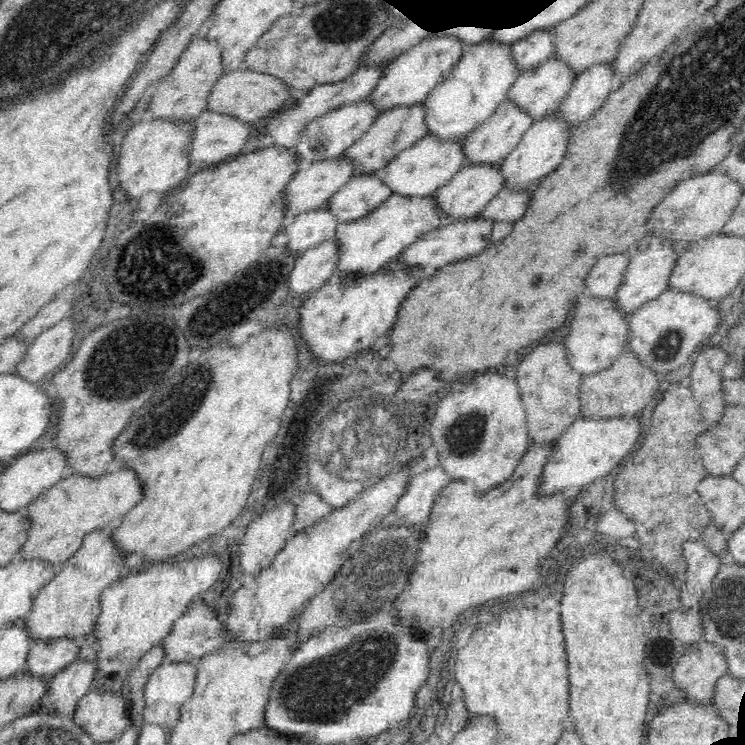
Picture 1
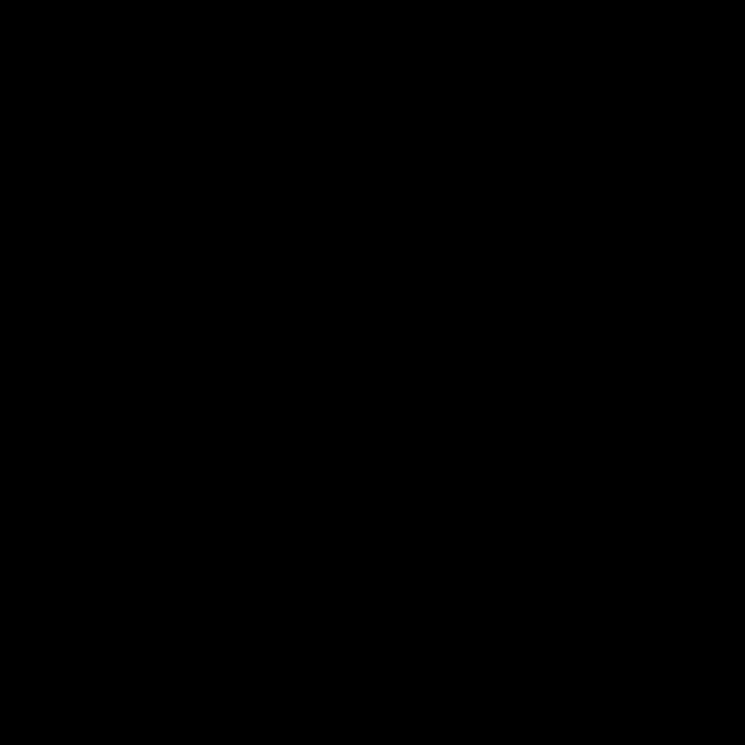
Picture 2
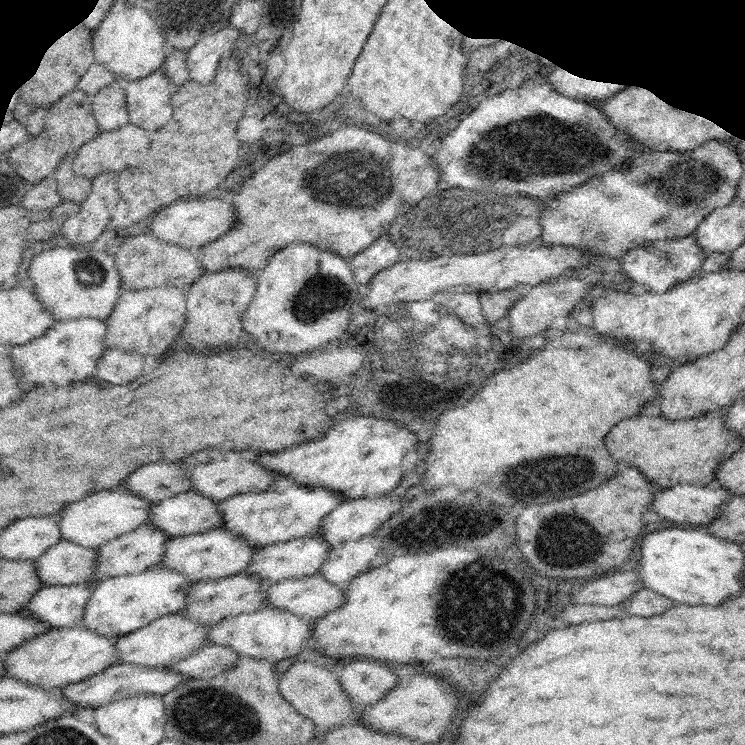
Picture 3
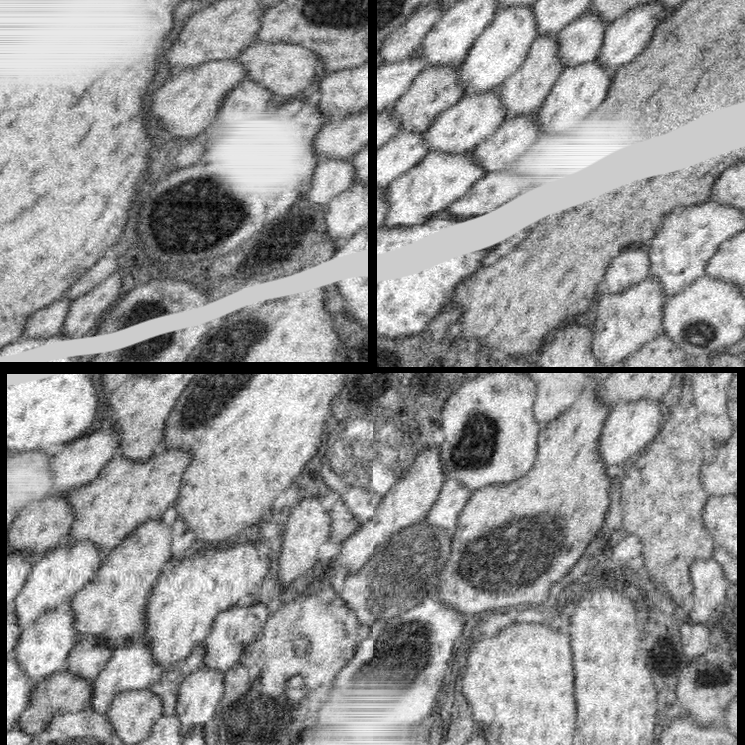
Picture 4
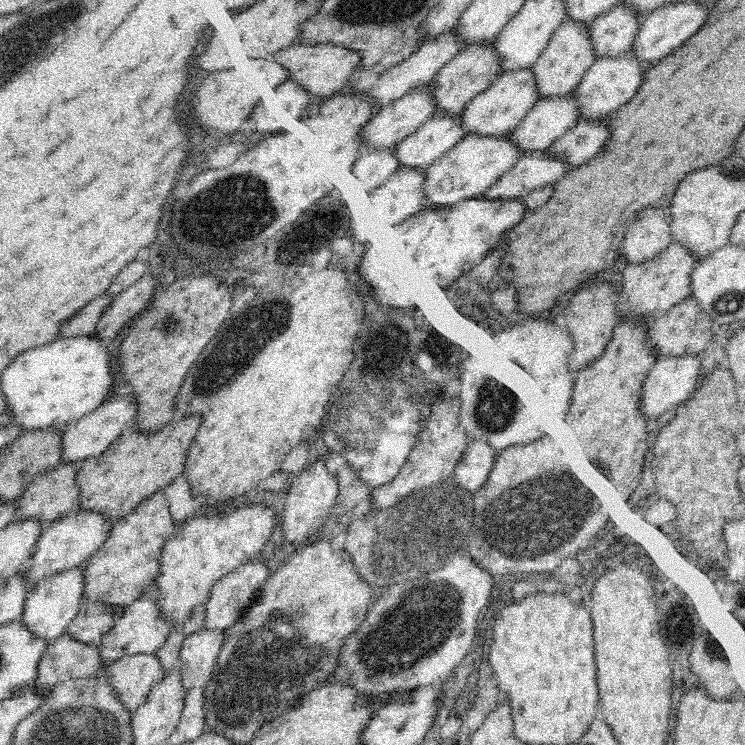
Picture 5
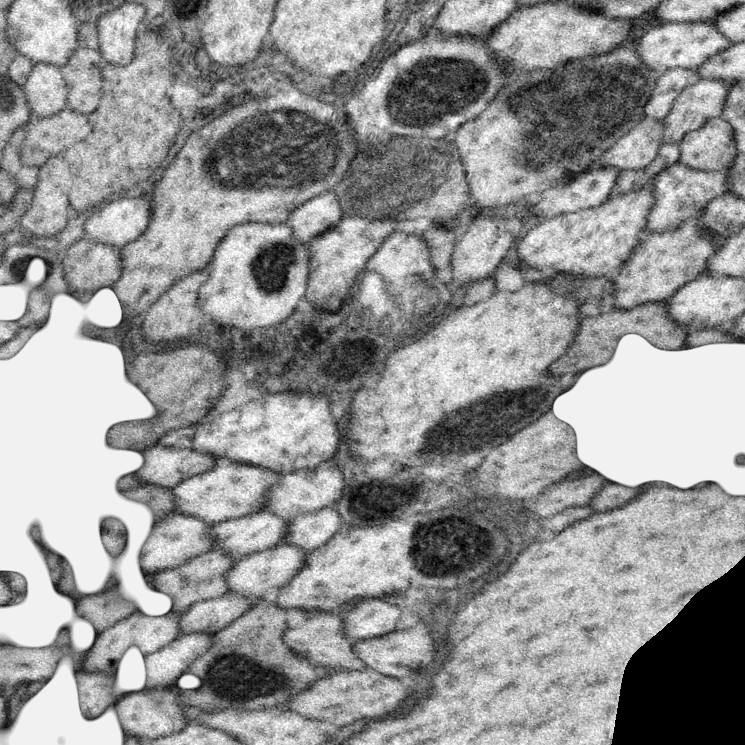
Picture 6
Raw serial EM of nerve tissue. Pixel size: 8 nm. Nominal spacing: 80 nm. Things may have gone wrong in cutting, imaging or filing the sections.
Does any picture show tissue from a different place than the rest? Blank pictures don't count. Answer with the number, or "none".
none

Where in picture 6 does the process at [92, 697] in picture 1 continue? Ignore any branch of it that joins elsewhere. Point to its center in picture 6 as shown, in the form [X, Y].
[713, 147]

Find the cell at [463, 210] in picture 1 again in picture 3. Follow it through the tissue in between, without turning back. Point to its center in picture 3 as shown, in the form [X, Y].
[190, 513]

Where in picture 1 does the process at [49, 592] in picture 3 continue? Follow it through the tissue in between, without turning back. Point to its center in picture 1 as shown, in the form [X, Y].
[535, 50]

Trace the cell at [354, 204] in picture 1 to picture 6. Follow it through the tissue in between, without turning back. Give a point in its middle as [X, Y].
[259, 531]

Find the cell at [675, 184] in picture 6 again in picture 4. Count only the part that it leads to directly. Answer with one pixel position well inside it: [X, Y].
[131, 669]

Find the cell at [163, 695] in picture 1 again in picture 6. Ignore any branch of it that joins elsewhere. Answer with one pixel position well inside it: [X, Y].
[638, 148]

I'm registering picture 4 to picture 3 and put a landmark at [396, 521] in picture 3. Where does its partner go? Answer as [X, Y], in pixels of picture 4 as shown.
[303, 237]

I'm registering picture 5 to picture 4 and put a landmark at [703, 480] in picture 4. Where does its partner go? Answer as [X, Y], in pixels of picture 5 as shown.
[733, 443]

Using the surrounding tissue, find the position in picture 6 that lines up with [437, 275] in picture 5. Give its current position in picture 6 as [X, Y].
[309, 402]

